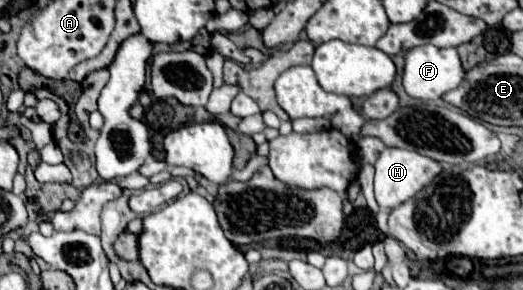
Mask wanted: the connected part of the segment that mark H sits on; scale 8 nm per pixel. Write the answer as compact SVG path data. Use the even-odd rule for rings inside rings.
M387 147L375 163L375 199L377 199L379 207L393 209L397 205L401 205L403 201L411 199L415 193L419 193L419 189L429 185L433 181L433 177L439 173L441 173L439 163L425 155L421 155L417 151L399 149L399 147Z

